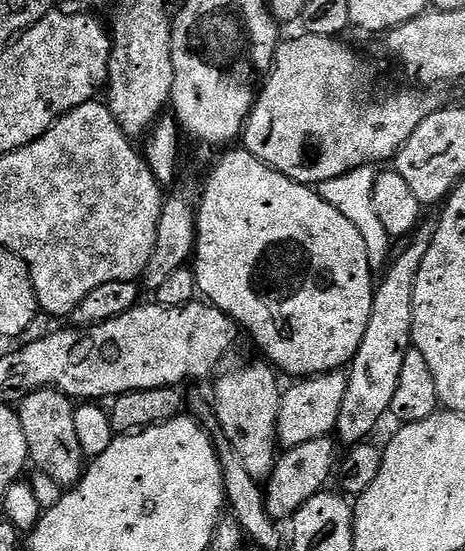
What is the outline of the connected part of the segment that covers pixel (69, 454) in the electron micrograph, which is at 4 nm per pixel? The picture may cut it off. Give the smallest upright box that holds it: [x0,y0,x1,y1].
[16,389,84,487]

